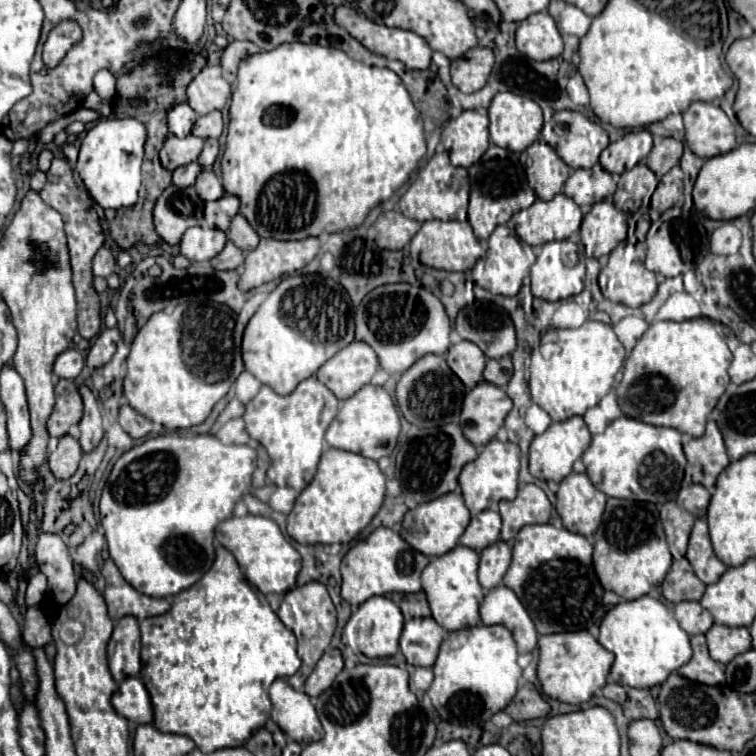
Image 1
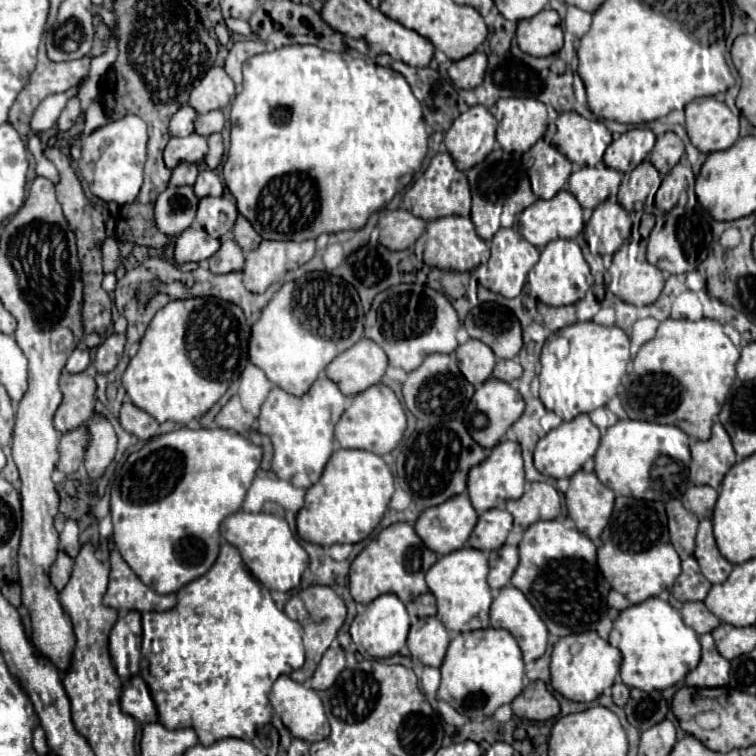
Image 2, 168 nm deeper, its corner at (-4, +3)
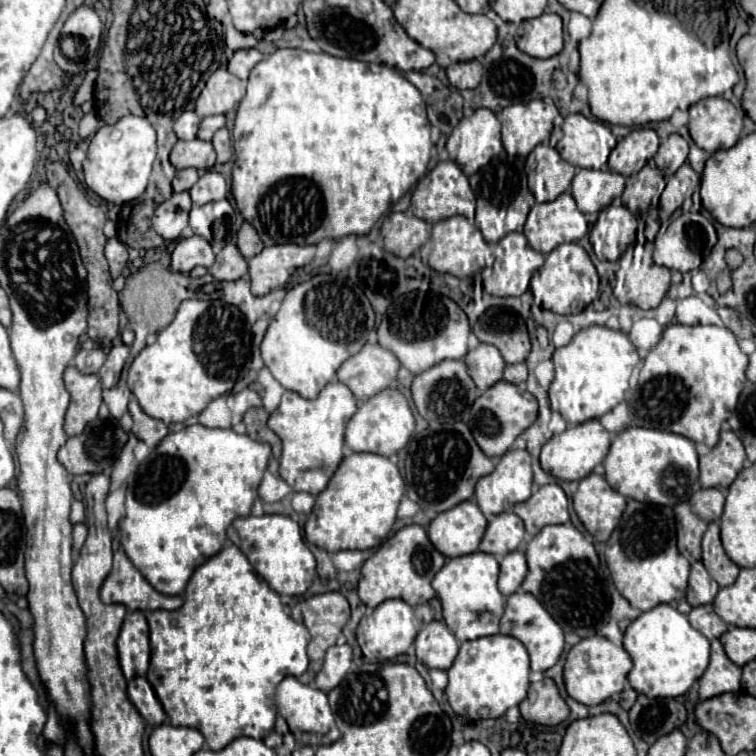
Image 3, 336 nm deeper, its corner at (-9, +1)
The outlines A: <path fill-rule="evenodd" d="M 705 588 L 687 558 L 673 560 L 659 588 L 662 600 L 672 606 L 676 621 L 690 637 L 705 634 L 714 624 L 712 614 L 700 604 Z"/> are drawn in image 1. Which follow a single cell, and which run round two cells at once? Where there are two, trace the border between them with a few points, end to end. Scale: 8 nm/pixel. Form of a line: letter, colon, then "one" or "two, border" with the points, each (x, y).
A: two, border (699, 601), (683, 600), (678, 601), (672, 606)

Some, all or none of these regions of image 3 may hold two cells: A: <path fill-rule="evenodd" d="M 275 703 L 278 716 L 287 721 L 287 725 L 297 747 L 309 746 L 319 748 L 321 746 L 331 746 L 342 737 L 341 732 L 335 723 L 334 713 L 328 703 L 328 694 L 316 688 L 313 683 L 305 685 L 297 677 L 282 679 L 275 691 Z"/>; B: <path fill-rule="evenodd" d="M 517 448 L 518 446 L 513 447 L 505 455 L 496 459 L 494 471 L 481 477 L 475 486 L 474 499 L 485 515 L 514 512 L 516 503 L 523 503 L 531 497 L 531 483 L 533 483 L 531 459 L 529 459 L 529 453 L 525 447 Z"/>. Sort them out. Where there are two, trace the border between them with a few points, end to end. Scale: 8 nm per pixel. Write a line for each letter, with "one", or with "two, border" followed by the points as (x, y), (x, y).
A: one
B: one

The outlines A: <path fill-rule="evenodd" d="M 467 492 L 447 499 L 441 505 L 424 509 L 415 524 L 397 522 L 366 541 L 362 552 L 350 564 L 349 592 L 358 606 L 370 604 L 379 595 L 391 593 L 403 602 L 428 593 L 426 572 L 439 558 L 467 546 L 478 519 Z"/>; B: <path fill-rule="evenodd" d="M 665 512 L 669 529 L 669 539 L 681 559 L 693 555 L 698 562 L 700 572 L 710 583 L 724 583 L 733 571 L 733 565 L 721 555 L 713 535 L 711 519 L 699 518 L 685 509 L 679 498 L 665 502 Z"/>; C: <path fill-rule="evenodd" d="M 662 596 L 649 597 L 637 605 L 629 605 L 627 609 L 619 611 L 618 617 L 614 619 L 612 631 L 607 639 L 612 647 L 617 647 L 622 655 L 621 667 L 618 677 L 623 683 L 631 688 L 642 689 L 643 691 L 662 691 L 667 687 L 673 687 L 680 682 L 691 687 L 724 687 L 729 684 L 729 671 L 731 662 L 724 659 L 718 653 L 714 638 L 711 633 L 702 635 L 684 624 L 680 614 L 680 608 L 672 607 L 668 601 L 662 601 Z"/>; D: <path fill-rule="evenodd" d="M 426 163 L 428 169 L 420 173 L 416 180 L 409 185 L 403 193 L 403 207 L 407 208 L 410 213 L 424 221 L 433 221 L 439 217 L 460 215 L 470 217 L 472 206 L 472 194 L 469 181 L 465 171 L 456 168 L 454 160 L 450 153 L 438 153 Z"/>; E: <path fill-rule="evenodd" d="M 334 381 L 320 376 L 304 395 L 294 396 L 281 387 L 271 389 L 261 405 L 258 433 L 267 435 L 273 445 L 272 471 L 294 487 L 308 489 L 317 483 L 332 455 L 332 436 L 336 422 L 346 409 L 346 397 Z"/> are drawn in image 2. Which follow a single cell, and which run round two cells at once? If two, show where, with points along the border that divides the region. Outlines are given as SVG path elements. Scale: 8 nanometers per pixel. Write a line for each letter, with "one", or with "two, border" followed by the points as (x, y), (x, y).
A: two, border (413, 524), (417, 536), (438, 556)
B: two, border (700, 519), (696, 529), (693, 554)
C: two, border (699, 636), (699, 661), (682, 679), (683, 681)
D: one
E: one

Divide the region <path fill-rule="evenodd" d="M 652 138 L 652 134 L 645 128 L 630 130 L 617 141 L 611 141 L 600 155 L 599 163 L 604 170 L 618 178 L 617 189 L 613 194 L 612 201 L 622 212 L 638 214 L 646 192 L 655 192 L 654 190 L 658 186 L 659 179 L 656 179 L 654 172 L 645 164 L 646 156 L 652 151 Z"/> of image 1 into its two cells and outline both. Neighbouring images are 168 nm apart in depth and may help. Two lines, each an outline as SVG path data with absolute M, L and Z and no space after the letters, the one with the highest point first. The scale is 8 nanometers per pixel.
M647 129L630 130L617 141L611 141L600 155L604 170L618 177L634 168L652 151L652 134Z
M640 161L634 168L625 171L617 178L617 189L612 201L616 208L630 214L638 214L646 192L655 192L659 183L659 179L656 179L645 161Z

